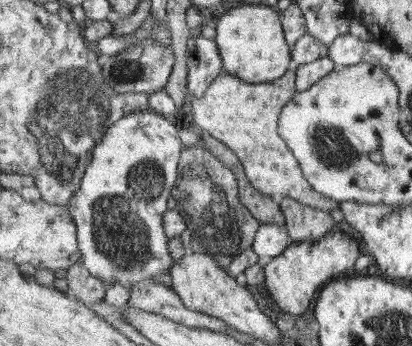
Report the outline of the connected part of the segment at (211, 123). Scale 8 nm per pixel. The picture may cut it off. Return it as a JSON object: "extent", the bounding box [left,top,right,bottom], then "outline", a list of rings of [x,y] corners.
{"extent":[191,70,339,212],"outline":[[[289,70],[281,78],[262,84],[246,82],[224,71],[211,82],[200,98],[191,96],[191,113],[193,121],[201,129],[221,140],[236,153],[250,183],[268,201],[294,199],[330,212],[339,208],[339,203],[309,184],[297,156],[279,133],[282,109],[297,93],[297,73],[294,71]]]}

